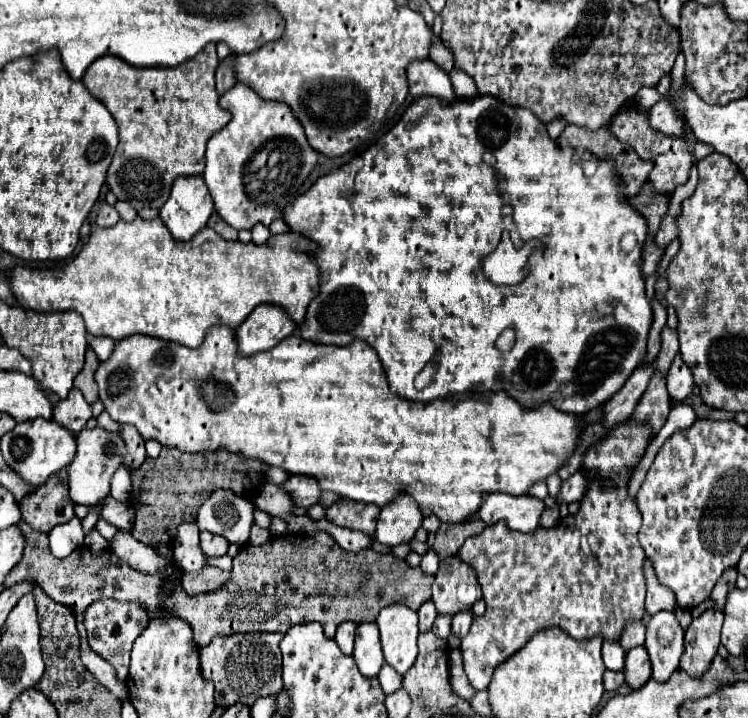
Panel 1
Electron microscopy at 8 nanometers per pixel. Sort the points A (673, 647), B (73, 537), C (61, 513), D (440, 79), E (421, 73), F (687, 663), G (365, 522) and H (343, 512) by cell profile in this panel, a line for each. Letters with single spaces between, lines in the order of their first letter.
A
B
C
D E
F
G H

